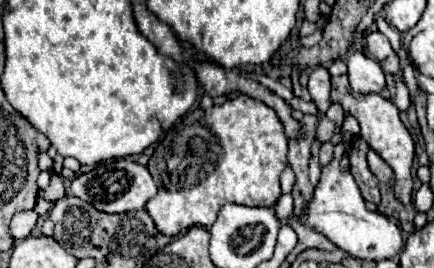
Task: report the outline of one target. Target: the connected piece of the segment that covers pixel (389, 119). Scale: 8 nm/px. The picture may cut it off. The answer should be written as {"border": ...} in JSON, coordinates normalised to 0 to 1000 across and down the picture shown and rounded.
{"border":[[[797,284],[765,291],[765,381],[783,388],[797,418],[806,418],[829,455],[829,507],[908,634],[908,657],[912,657],[908,724],[912,724],[912,739],[926,761],[940,761],[949,746],[949,694],[954,694],[949,649],[945,649],[945,619],[949,619],[949,590],[956,586],[956,534],[949,530],[949,507],[935,485],[935,470],[917,440],[917,403],[899,373],[880,366],[876,351],[843,351],[839,358],[839,351],[816,343],[806,328]]]}

